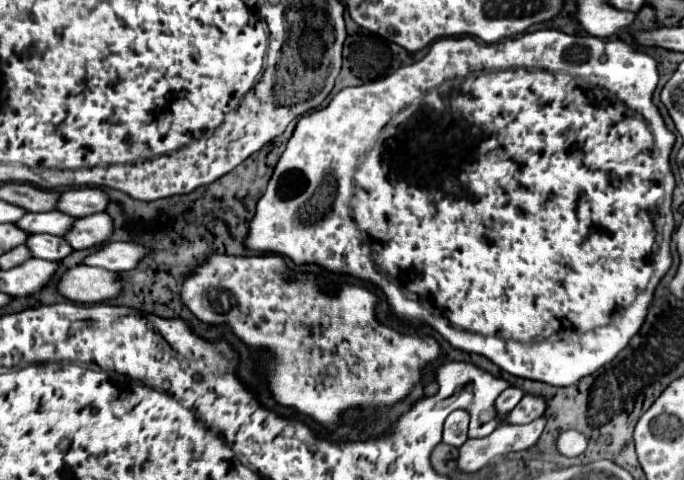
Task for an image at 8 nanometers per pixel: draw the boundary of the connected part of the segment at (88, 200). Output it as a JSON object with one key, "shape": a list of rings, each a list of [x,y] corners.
{"shape":[[[74,188],[74,190],[66,190],[58,202],[58,210],[66,212],[70,216],[82,218],[82,216],[90,216],[90,214],[98,214],[98,210],[106,212],[110,204],[110,196],[100,190],[100,188]]]}

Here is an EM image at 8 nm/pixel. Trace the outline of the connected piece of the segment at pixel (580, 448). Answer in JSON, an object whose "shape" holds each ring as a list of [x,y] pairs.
{"shape":[[[568,430],[558,436],[556,446],[558,446],[558,452],[564,456],[580,456],[586,450],[588,440],[584,438],[584,434],[580,434],[576,430]]]}

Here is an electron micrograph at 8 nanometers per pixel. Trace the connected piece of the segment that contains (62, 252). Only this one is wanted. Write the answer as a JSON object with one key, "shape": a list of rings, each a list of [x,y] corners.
{"shape":[[[32,234],[26,246],[30,248],[34,258],[52,260],[52,262],[54,260],[60,262],[74,252],[74,248],[68,246],[68,242],[62,236],[52,236],[52,234]]]}

